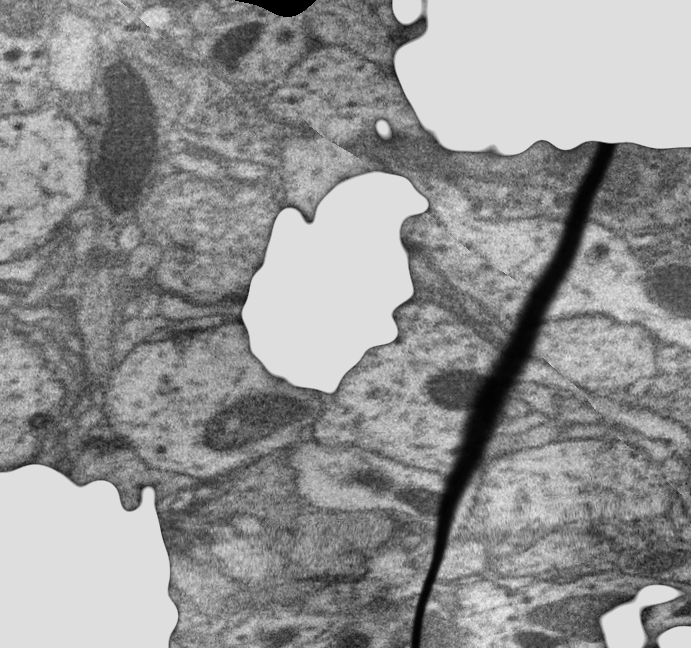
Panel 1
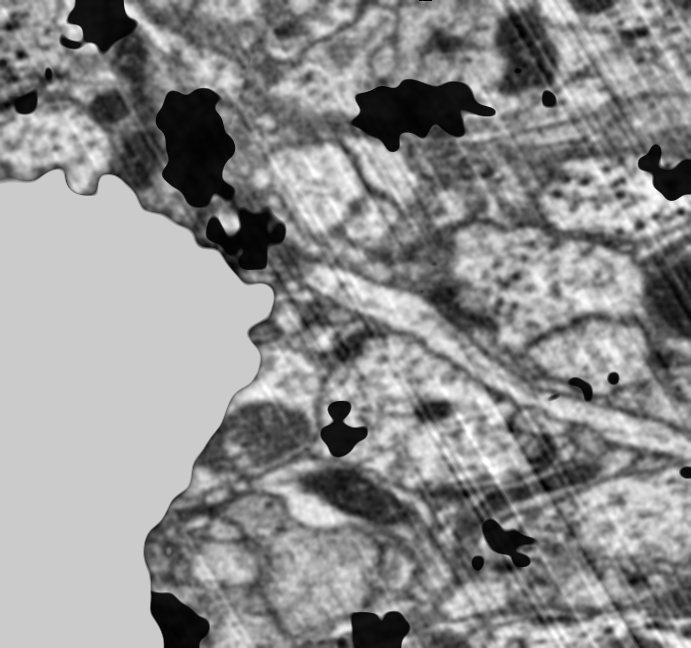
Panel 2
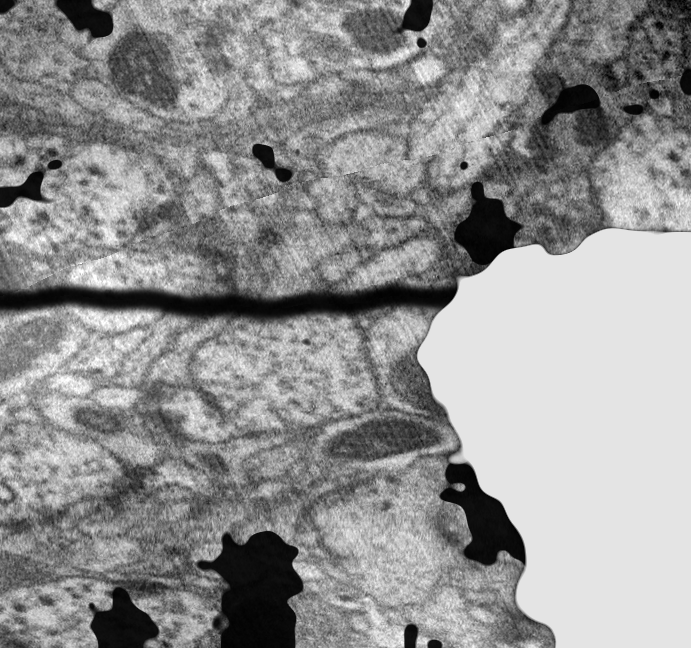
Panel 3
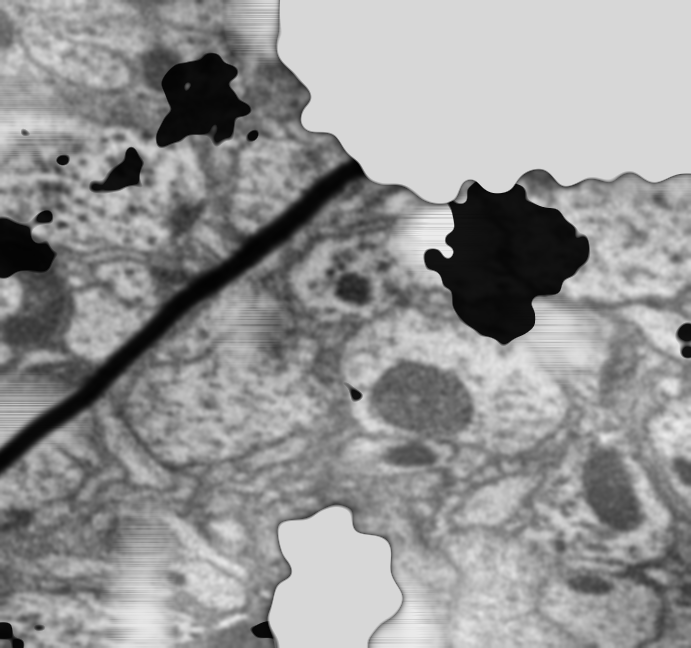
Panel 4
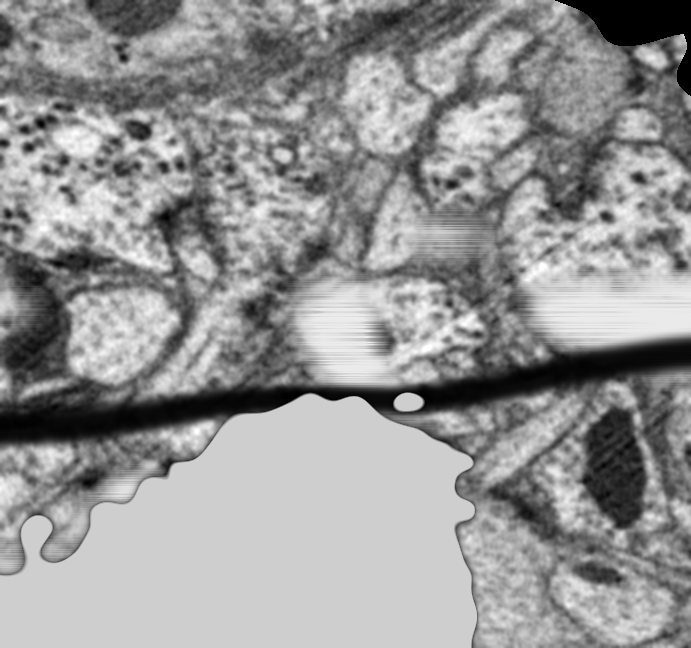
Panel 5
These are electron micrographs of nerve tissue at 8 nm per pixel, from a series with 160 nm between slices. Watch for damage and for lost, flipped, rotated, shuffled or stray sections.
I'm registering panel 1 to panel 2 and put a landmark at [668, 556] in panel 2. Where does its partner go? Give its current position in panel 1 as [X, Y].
[638, 520]

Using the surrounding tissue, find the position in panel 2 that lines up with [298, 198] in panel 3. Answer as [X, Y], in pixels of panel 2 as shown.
[400, 198]

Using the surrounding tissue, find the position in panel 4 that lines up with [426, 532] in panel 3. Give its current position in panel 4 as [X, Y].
[407, 550]

